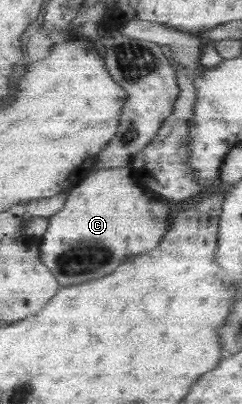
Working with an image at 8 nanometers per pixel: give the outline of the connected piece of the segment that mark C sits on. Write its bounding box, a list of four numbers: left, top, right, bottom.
[39,165,172,286]

